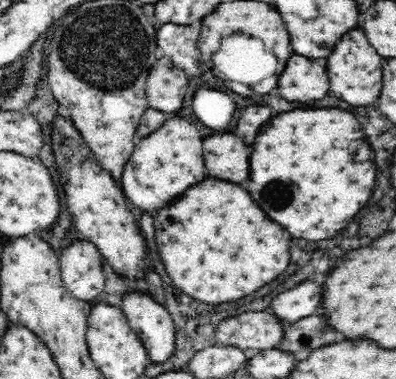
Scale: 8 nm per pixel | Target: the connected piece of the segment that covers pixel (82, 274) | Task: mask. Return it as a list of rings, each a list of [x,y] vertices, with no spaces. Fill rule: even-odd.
[[[76,240],[60,250],[58,256],[62,282],[69,293],[90,302],[104,291],[104,259],[94,243]]]

